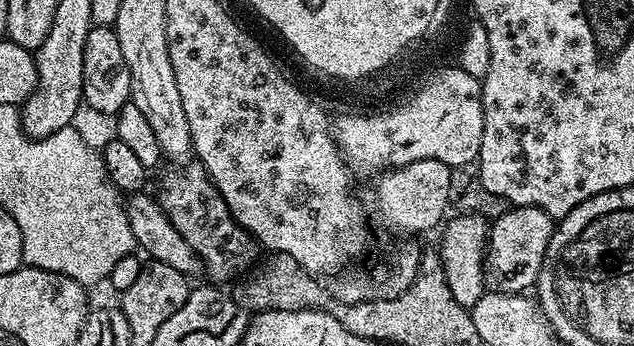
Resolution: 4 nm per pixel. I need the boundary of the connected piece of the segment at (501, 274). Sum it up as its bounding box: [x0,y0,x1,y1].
[482,205,555,294]

